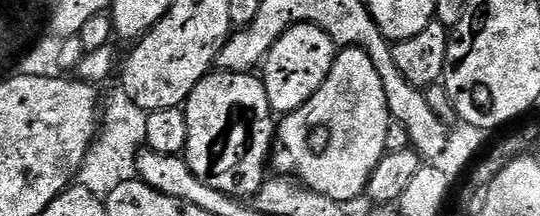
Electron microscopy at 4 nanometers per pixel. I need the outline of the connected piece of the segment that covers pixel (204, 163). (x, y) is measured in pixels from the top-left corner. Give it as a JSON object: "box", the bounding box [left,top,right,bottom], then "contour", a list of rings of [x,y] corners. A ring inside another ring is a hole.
{"box":[182,70,278,199],"contour":[[[220,70],[207,74],[190,92],[182,109],[186,116],[186,148],[182,157],[190,172],[202,184],[210,184],[210,188],[231,198],[255,199],[270,170],[268,161],[278,125],[263,81],[252,72],[232,74]]]}

